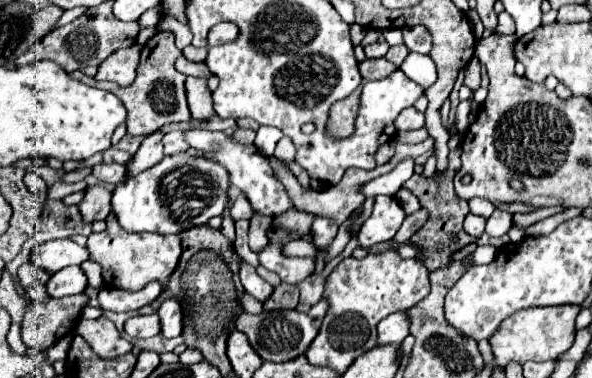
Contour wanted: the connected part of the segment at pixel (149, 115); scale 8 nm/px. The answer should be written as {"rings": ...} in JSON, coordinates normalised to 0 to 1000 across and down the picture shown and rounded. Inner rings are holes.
{"rings":[[[267,85],[240,127],[233,201],[223,217],[223,228],[206,233],[193,217],[166,217],[166,212],[145,201],[135,185],[125,185],[118,201],[125,201],[128,212],[135,212],[149,228],[162,228],[162,233],[193,243],[193,254],[199,254],[206,265],[206,275],[213,280],[213,291],[216,291],[216,312],[213,312],[216,354],[223,354],[223,360],[253,360],[280,328],[318,323],[324,312],[321,291],[318,291],[318,270],[314,270],[314,238],[311,238],[314,201],[304,196],[294,180],[294,164],[297,164],[301,148],[307,148],[307,138],[294,116],[294,90],[291,85]]]}

